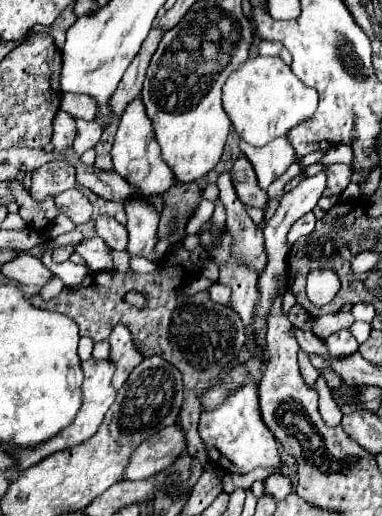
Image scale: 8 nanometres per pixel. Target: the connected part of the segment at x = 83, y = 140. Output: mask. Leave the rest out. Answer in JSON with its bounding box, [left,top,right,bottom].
[74,119,102,155]

